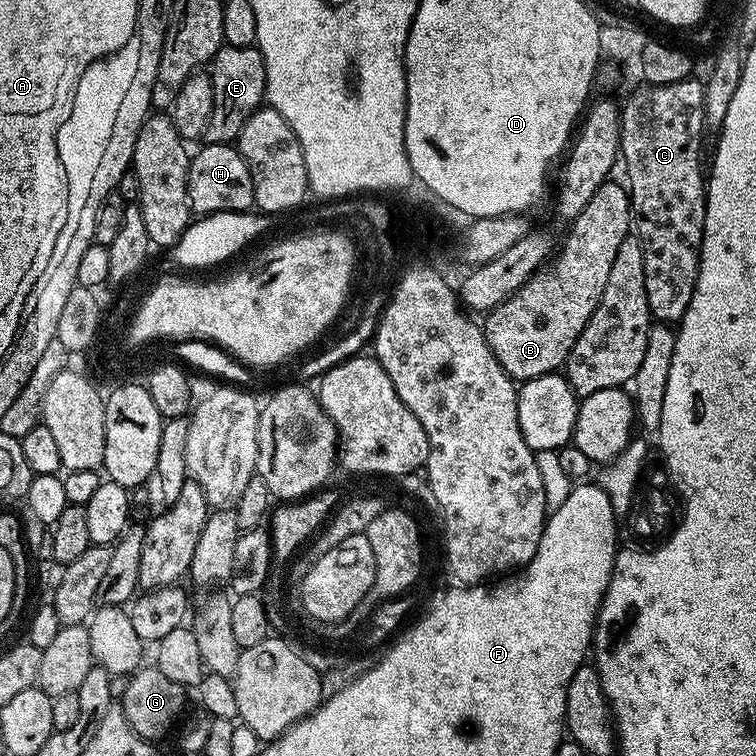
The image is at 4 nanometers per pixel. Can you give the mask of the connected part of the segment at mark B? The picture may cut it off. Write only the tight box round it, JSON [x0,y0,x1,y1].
[483,183,634,382]

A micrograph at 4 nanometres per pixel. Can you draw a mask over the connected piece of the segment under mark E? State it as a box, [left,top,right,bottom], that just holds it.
[202,47,266,144]

